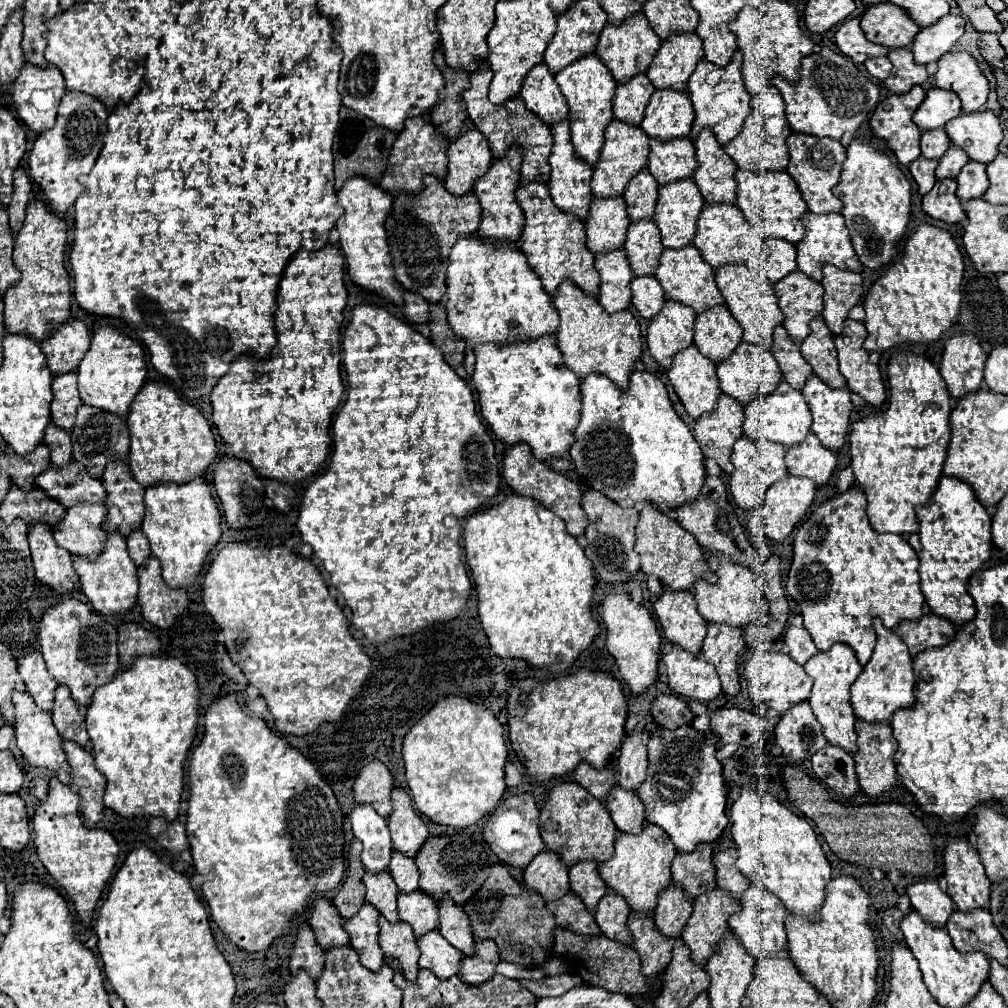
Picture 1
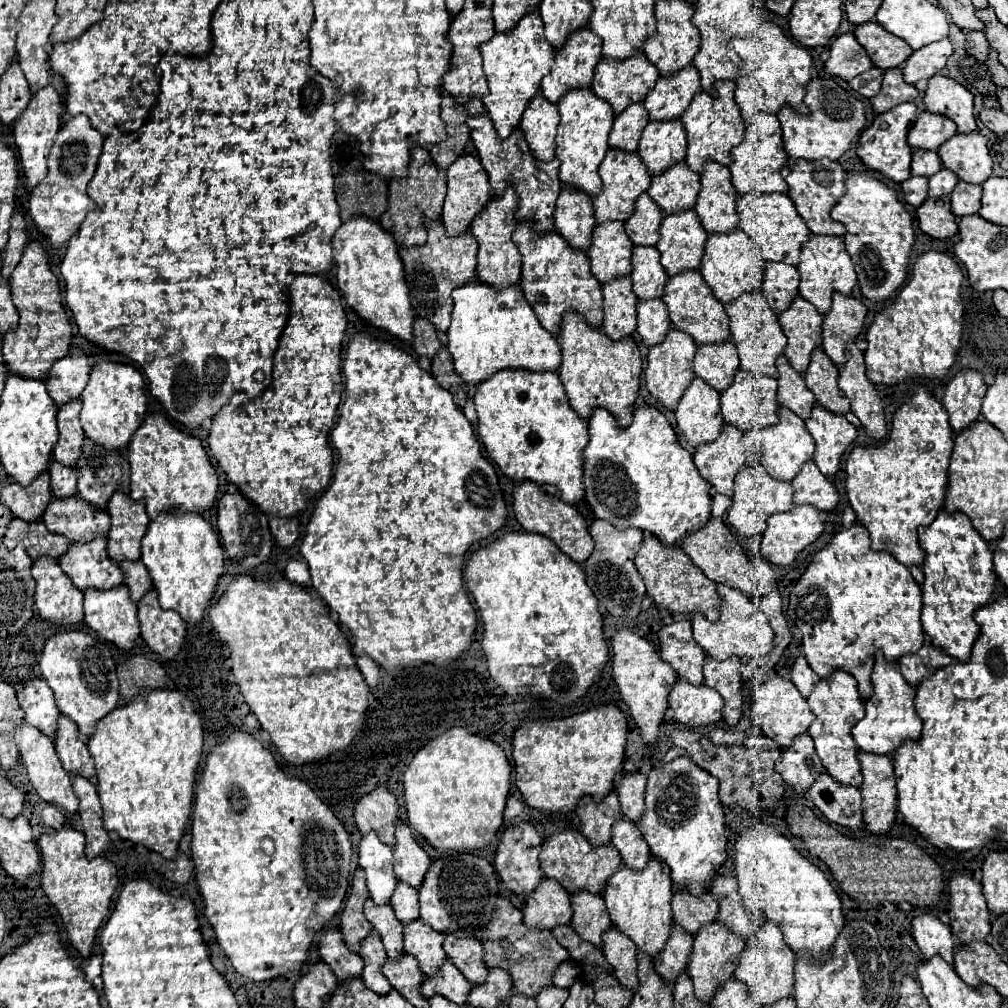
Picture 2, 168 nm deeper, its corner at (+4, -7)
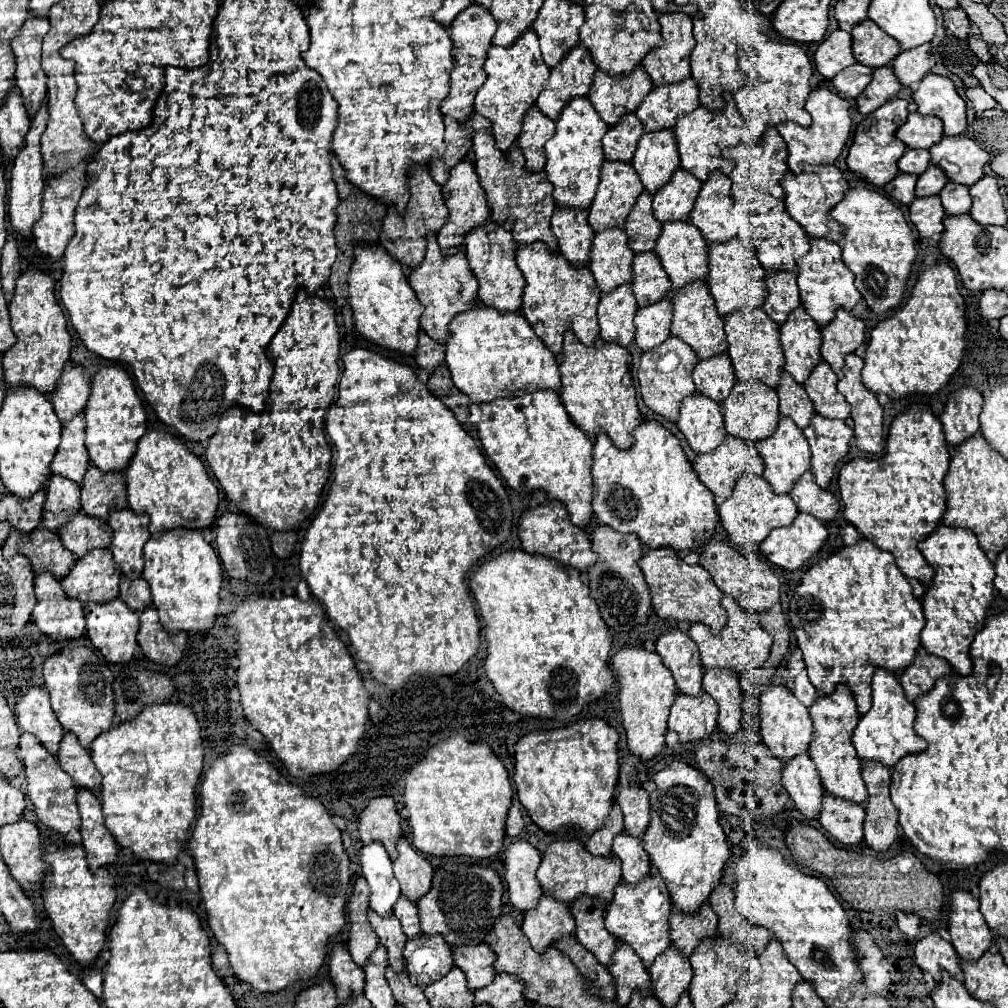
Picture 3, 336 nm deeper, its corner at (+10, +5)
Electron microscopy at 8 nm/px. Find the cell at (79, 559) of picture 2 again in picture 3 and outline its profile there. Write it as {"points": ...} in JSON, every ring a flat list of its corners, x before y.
{"points":[[95,549,71,567,71,573,61,581,61,587,69,599,107,603,109,599,119,597,119,583,121,571,115,567,111,551]]}

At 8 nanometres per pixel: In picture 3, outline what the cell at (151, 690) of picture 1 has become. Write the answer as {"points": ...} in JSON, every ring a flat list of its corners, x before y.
{"points":[[181,703,149,705,143,709,141,715,137,715,137,719,115,725,93,741,91,759,97,771,103,775,101,803,105,825,121,847,131,849,133,855,141,861,165,865,177,863,177,855,183,851,189,837,189,827,197,815,195,787,203,771,203,757,205,753,197,717,193,715,191,707,185,707]]}

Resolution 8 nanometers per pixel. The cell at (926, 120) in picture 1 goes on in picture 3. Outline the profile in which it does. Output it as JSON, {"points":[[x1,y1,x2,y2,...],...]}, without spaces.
{"points":[[909,113,907,121,899,127,897,139,901,139,909,149,929,149,943,137,943,123,935,117,923,117,919,113]]}

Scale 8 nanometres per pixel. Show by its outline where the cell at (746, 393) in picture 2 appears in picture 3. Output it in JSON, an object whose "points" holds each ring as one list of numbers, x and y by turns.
{"points":[[735,381,735,387,731,395,723,401,723,415,725,415,725,429,729,435,739,437,747,441,749,445,755,445,761,439,767,439,775,433,775,427,779,423,779,397,777,391,765,387,763,383,751,383,751,381]]}

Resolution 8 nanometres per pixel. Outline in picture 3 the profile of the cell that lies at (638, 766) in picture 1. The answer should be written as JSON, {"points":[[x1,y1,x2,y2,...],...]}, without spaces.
{"points":[[617,787,615,799,625,815,625,831,631,837,643,837,649,827,649,793,641,787]]}

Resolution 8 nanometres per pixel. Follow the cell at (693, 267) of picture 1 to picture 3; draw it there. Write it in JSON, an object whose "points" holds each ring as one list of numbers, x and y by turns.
{"points":[[695,281,681,289,679,293,669,291,669,299,673,303,673,323,671,323,671,333,679,339,683,339,693,351,697,351,697,359,709,359,713,355,725,353,729,343,725,339,725,329,723,329,723,319,719,317,715,309,713,295,709,293,709,287,705,281]]}

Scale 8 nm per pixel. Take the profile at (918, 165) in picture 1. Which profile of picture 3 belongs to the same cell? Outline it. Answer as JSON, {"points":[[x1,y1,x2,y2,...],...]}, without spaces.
{"points":[[899,173,893,181,885,185,885,193,891,199,899,201,901,205,909,205,915,199,915,183,917,183,917,175]]}

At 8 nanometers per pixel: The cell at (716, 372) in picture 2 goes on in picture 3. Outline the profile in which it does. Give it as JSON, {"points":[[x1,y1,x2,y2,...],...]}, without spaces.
{"points":[[727,353,699,361,693,369,693,381,701,395,707,395,715,403,723,403,735,385,735,373]]}

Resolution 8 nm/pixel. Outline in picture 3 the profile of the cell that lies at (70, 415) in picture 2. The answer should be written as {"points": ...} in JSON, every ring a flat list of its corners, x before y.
{"points":[[77,415,63,427,59,451,51,463,53,475,71,479,77,485,83,485,83,475,89,469,89,453,85,449,85,423,83,415]]}

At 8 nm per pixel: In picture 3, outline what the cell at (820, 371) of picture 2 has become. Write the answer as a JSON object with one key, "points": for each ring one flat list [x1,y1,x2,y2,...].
{"points":[[821,361,809,375,805,383,805,391,815,405,815,411,823,417,831,419,847,419,851,407,845,403,843,395,837,393,837,375,831,365]]}

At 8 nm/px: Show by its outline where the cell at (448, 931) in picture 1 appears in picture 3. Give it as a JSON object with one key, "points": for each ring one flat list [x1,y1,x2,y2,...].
{"points":[[481,943,477,947,455,947,453,949,455,967,467,975,467,987,471,991,487,987,495,979,495,953,489,945]]}

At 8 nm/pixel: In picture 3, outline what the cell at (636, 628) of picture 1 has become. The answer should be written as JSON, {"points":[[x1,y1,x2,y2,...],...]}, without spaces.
{"points":[[623,647,611,657,611,665,615,667,615,675,619,681,619,703,623,715,623,727,627,733,627,745,639,759,653,759,665,749,667,735,667,719,671,703,677,695,677,685,673,681,671,671,663,665,657,653,647,653,639,647,629,649]]}

